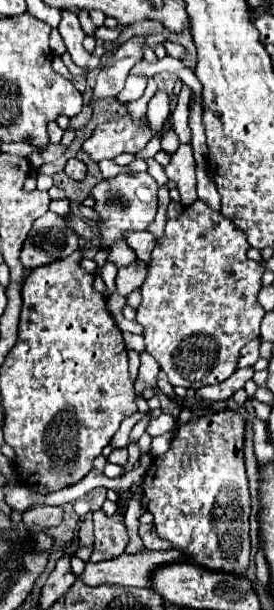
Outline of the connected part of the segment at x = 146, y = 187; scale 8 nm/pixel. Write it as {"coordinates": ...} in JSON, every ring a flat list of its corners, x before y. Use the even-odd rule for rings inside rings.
{"coordinates":[[131,173,131,175,117,175,113,179,105,179,91,191,95,199,95,211,99,213,99,229,103,237,103,245,111,245,109,261,113,261,117,267,125,267,137,259,135,251,127,247,123,233,133,231,145,231,147,225,155,219,157,213,157,183,149,173]]}

